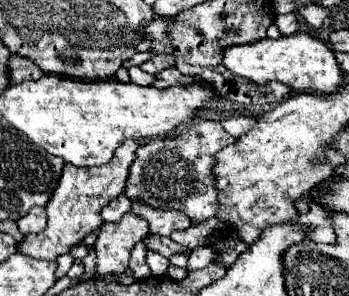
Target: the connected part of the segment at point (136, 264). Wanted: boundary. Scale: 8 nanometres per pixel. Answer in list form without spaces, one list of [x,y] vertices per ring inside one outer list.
[[[138,242],[134,246],[132,256],[130,256],[130,268],[132,268],[136,280],[146,280],[146,278],[152,276],[152,272],[148,270],[148,264],[146,264],[146,248],[144,248],[144,242]]]

